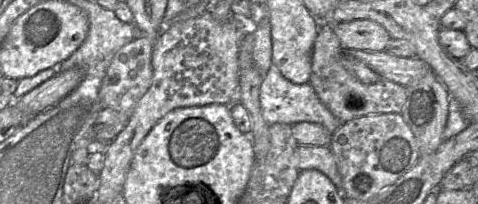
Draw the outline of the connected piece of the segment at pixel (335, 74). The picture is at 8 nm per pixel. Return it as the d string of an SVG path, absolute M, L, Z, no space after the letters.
M319 23L313 46L308 82L319 100L341 123L369 115L401 113L407 99L406 88L384 78L379 78L373 83L364 83L345 69L339 62L343 47L331 26L329 23Z

